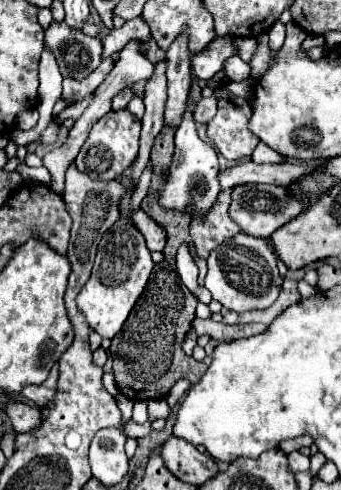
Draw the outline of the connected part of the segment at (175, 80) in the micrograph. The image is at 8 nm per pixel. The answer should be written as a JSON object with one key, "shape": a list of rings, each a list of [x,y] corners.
{"shape":[[[178,37],[168,49],[168,101],[164,109],[164,125],[172,125],[174,129],[180,125],[180,117],[186,109],[188,89],[190,89],[190,57],[188,37]]]}

